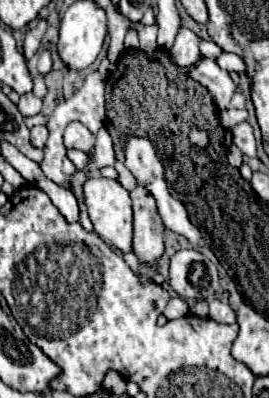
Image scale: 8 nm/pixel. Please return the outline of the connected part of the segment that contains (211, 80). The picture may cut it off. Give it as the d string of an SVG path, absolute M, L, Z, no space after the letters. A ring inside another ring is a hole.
M202 57L188 73L190 79L202 83L210 95L214 97L214 103L218 105L218 109L226 109L230 105L230 99L234 95L234 83L230 79L230 75L220 69L216 65L214 59L208 59L208 57Z

